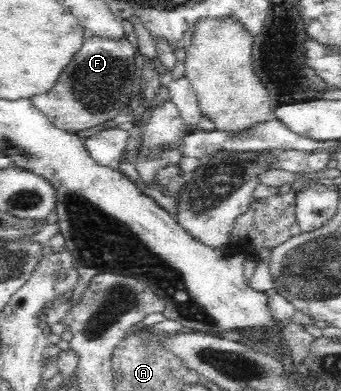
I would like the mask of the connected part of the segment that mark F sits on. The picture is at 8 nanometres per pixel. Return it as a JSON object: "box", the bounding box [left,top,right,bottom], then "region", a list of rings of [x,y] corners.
{"box":[28,35,137,134],"region":[[[94,35],[83,39],[80,49],[61,71],[57,82],[48,90],[33,94],[28,99],[56,128],[70,134],[80,134],[111,121],[116,114],[126,111],[135,86],[135,52],[137,49],[123,36],[120,39],[101,38]]]}

